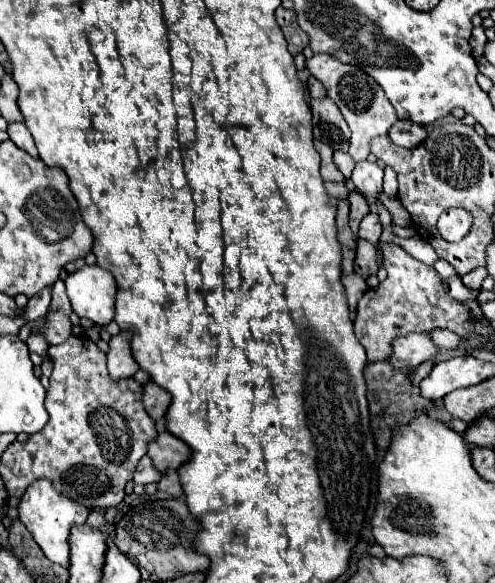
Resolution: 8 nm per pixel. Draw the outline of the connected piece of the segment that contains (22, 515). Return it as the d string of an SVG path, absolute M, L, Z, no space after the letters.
M35 480L29 484L25 494L19 502L19 520L27 526L27 530L33 534L35 542L41 546L45 556L61 566L69 564L69 530L73 524L85 524L89 516L89 510L83 504L77 504L75 500L69 500L67 496L61 496L51 484L51 480Z

